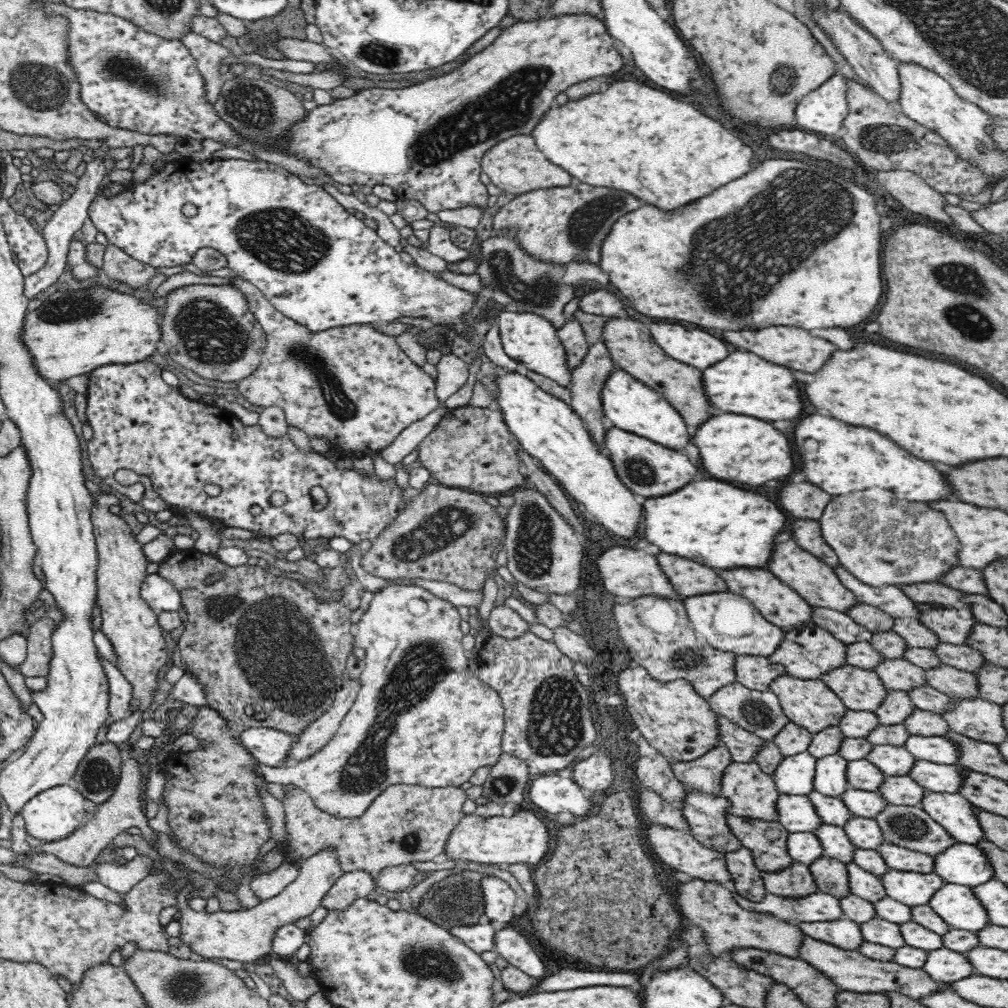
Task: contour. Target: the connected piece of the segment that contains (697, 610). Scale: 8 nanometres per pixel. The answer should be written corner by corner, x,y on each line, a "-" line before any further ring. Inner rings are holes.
730,591
686,597
684,606
694,630
703,640
718,650
735,655
769,657
787,633
782,627
768,622
750,600

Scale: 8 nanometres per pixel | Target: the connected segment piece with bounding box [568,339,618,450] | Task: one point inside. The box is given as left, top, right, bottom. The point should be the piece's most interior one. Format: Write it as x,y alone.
588,378

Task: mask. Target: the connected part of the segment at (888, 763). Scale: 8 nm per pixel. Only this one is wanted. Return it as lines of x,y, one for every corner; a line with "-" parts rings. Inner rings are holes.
875,746
867,759
875,764
885,776
908,775
918,760
906,747

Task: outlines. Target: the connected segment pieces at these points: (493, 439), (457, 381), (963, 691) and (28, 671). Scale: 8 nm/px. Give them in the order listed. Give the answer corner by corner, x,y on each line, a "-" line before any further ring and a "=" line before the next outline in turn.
471,404
464,405
455,409
449,409
448,412
441,418
441,421
436,425
436,428
428,434
428,436
419,444
419,460
421,465
424,466
429,472
430,475
438,481
440,485
446,487
455,487
458,489
470,489
474,493
484,494
486,496
490,494
501,494
505,493
512,488
517,486
522,486
525,484
528,479
525,474
524,463
522,463
521,456
519,455
522,452
521,443
515,439
515,436
510,432
508,425
505,423
503,412
501,407
482,407
482,406
472,406
=
445,352
437,363
436,398
440,405
468,382
468,366
452,352
=
948,665
926,671
927,684
951,696
954,700
970,700
979,696
979,682
974,673
=
49,617
39,618
28,625
26,658
16,666
24,676
48,674
48,666
52,658
50,634
54,626
56,622

